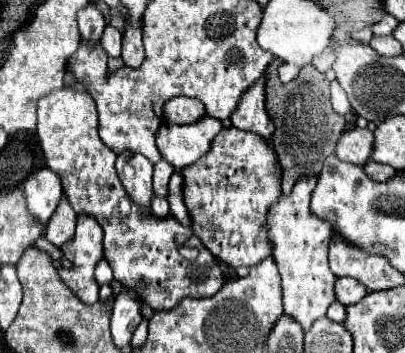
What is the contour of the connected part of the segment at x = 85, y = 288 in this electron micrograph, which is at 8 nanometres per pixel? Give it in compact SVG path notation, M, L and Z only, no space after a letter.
M77 215L75 237L61 247L63 255L73 263L73 269L59 269L67 287L87 305L97 303L99 285L93 277L97 261L103 258L103 230L95 219Z

